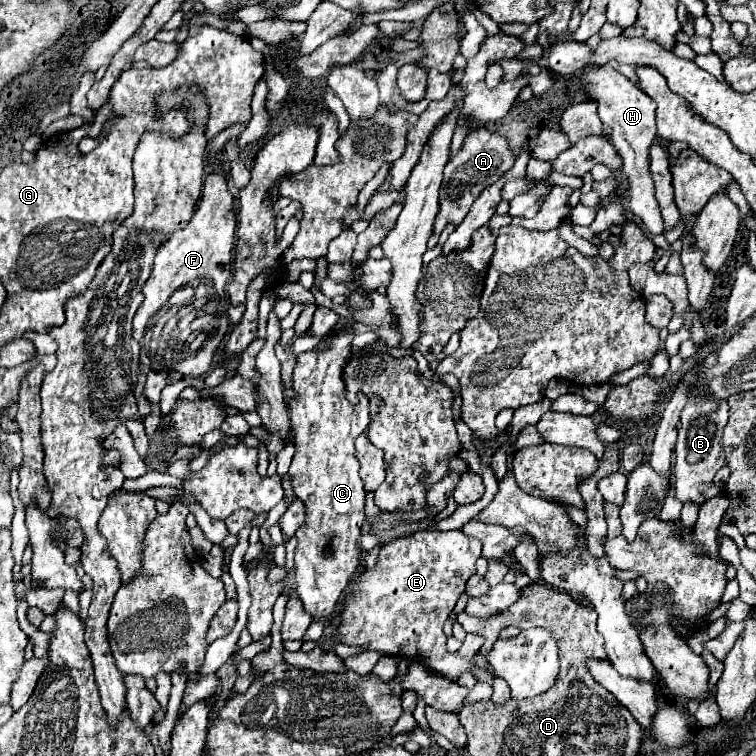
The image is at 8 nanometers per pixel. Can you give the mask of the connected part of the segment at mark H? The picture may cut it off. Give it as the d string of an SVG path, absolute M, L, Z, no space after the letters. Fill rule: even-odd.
M609 64L589 68L583 72L581 82L585 90L589 92L591 100L599 104L599 118L605 124L605 128L611 128L611 142L617 148L617 152L623 156L623 174L627 176L627 206L629 210L643 220L645 230L653 236L663 234L663 218L659 212L659 204L655 198L655 186L653 186L653 176L649 170L649 148L655 140L655 102L649 98L639 84L631 82L623 74L619 74L615 68Z

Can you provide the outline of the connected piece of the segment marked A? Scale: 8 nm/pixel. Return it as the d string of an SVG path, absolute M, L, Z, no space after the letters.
M473 128L467 134L461 152L453 160L447 162L445 172L443 172L443 184L439 190L439 214L435 218L433 234L429 238L431 248L439 242L439 236L449 222L459 226L465 220L467 212L471 210L471 206L477 200L477 196L481 194L481 190L485 186L489 186L491 182L495 182L505 170L509 170L513 166L513 162L515 162L515 156L509 150L507 140L503 136L493 134L487 128Z

